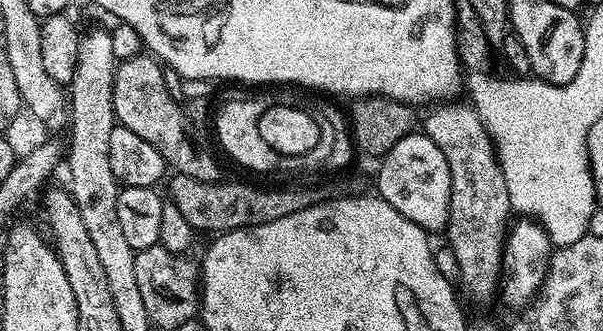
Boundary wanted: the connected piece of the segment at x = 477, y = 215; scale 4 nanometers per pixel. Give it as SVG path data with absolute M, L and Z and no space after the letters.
M441 101L430 106L429 112L423 115L423 133L443 149L443 157L449 162L449 235L448 250L453 252L457 262L456 278L461 279L465 291L473 299L489 299L498 294L501 276L501 257L503 244L510 226L511 208L507 193L507 183L497 162L497 153L488 133L485 131L484 121L480 119L475 107L468 102Z

